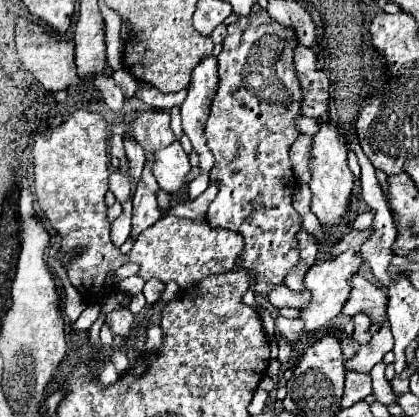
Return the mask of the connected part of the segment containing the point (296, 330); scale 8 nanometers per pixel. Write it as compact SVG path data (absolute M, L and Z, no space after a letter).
M274 316L274 332L276 336L280 338L286 338L290 342L296 342L304 332L302 332L302 320L296 318L296 320L288 320L284 316Z

